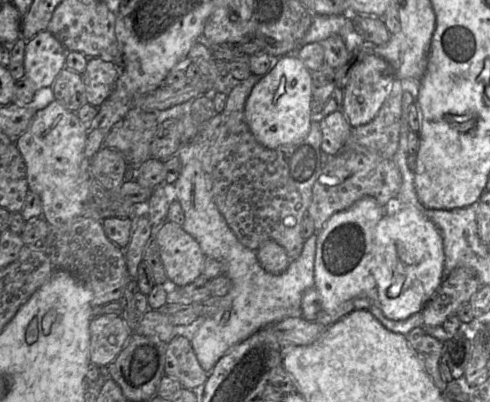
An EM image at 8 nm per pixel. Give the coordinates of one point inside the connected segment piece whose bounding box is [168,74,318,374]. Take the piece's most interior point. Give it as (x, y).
(257, 299)

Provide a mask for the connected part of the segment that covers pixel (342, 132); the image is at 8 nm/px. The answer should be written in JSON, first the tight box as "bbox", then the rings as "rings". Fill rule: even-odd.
{"bbox":[320,111,352,156],"rings":[[[335,111],[320,121],[321,150],[335,156],[340,153],[351,134],[352,127],[342,111]]]}

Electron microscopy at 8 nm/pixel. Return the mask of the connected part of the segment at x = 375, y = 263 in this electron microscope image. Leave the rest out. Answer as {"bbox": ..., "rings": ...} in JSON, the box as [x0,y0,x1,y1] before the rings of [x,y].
{"bbox":[372,197,445,320],"rings":[[[396,197],[385,205],[387,212],[377,223],[373,239],[372,269],[376,280],[377,306],[390,320],[404,320],[422,311],[445,277],[443,238],[436,225],[414,206],[400,205]]]}

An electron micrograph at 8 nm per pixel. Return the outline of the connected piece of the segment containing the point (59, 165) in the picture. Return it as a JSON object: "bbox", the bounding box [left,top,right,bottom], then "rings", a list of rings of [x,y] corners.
{"bbox":[15,99,91,227],"rings":[[[55,99],[47,107],[36,111],[27,130],[15,140],[26,164],[28,188],[40,197],[42,217],[50,227],[58,226],[73,218],[83,216],[84,205],[91,201],[89,188],[91,160],[88,160],[84,154],[87,138],[88,130],[79,119],[77,113],[68,110]]]}

